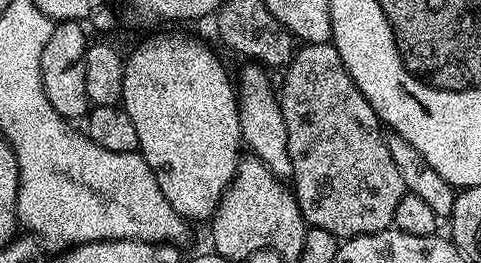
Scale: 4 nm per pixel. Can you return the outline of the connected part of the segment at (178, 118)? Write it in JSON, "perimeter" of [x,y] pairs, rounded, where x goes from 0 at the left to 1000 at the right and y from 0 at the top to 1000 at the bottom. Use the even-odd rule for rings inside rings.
{"perimeter":[[[364,122],[358,137],[314,137],[299,167],[289,167],[272,198],[272,217],[262,217],[256,247],[256,373],[252,403],[268,433],[268,464],[277,464],[277,494],[285,494],[285,540],[289,589],[301,601],[310,646],[326,677],[326,707],[335,707],[335,738],[343,738],[343,757],[372,814],[383,821],[391,844],[405,837],[437,840],[445,821],[451,783],[459,768],[464,730],[489,669],[489,650],[501,605],[501,521],[497,510],[497,384],[493,376],[493,335],[484,316],[484,289],[472,278],[468,247],[455,232],[455,213],[430,167],[420,167],[405,137],[378,137]]]}

